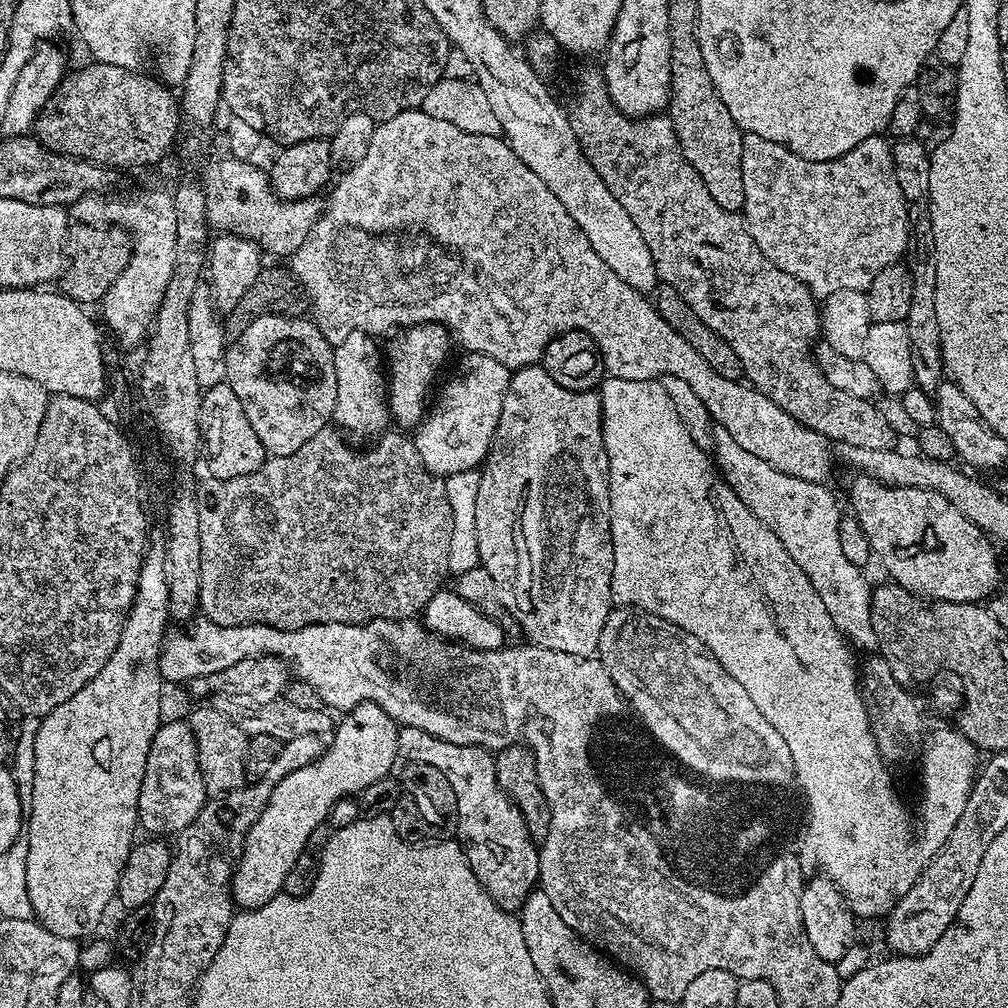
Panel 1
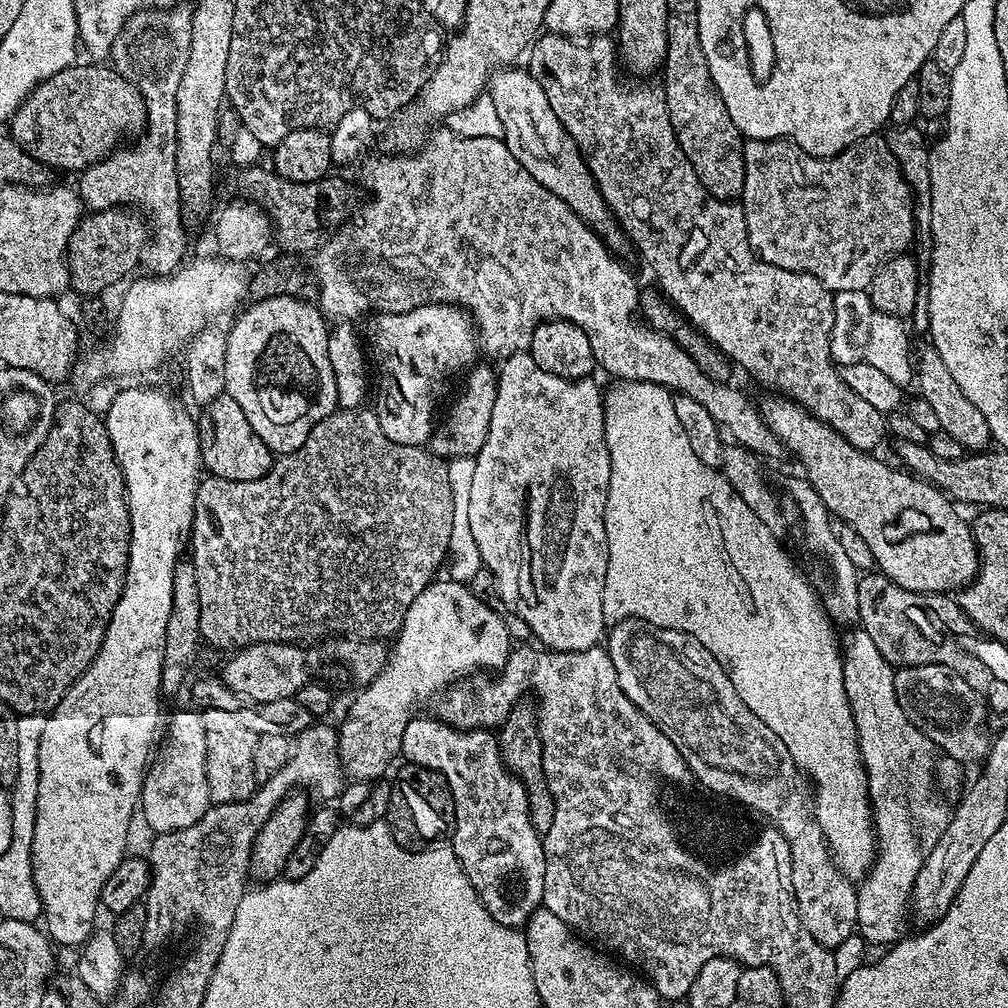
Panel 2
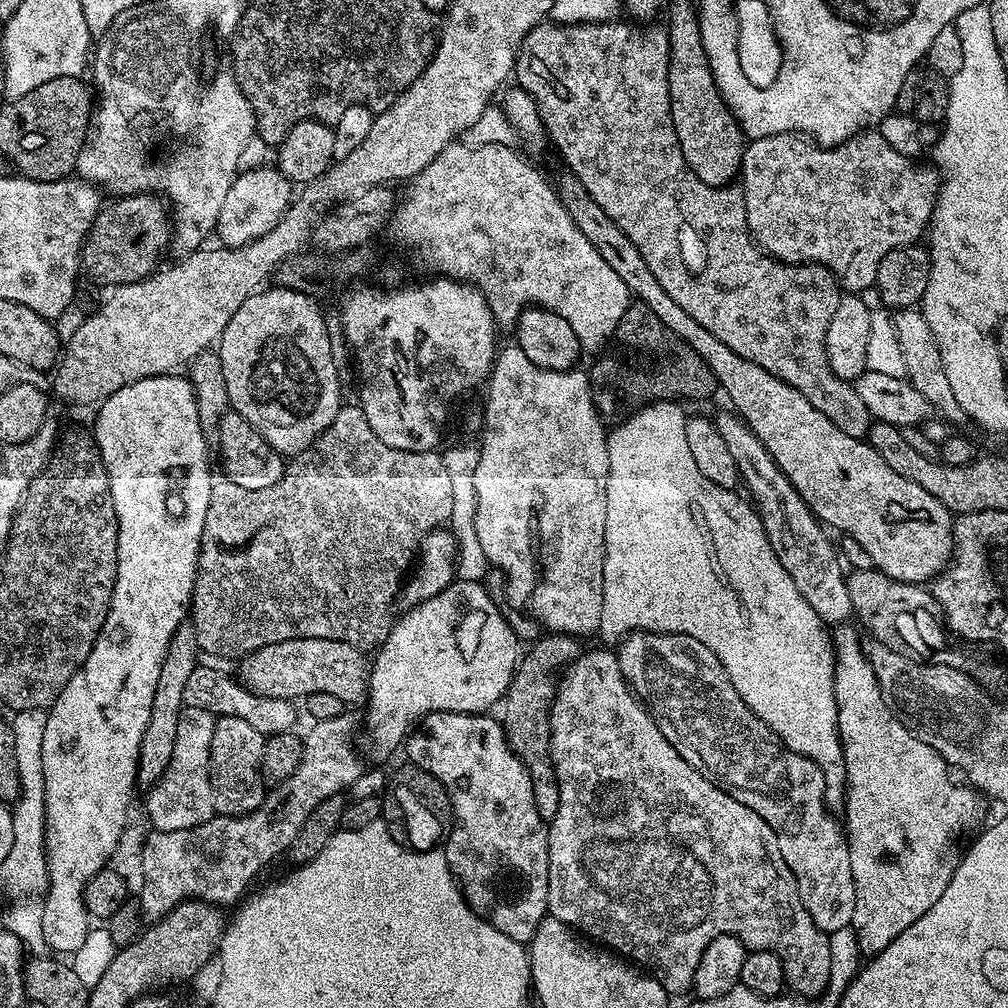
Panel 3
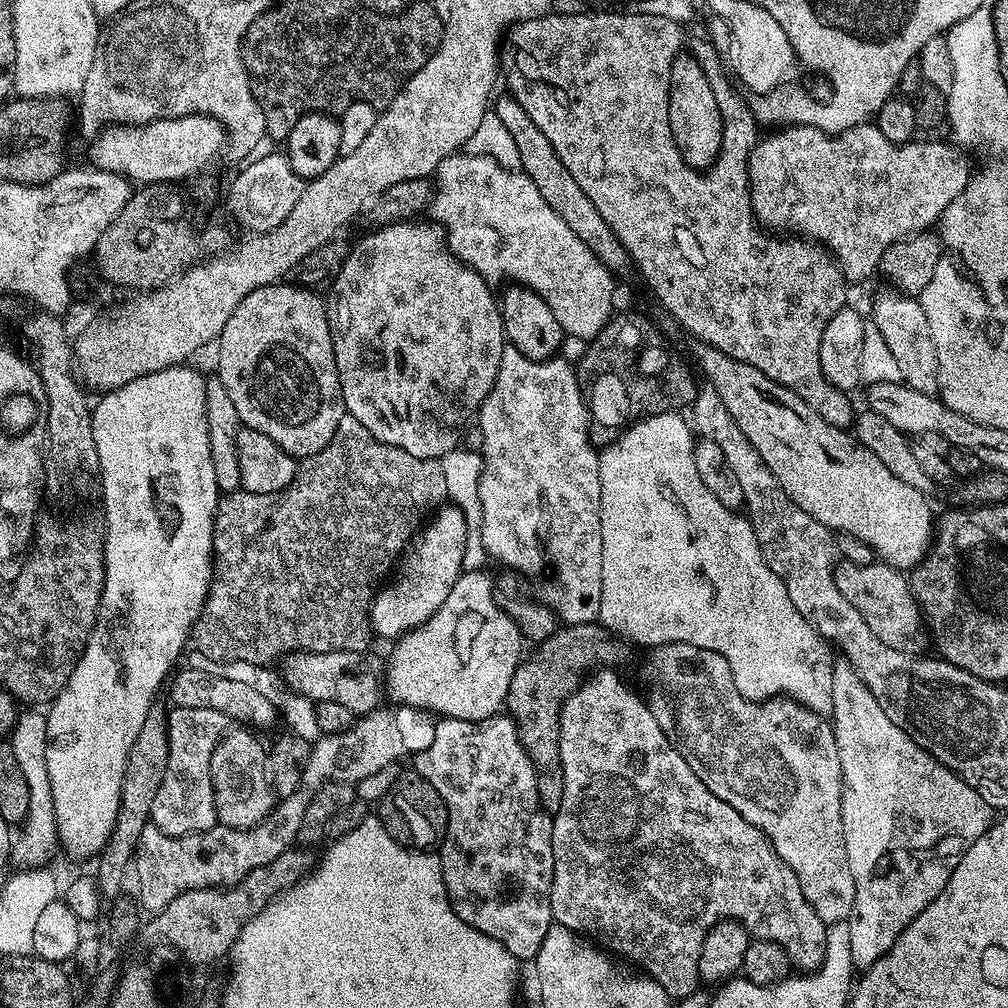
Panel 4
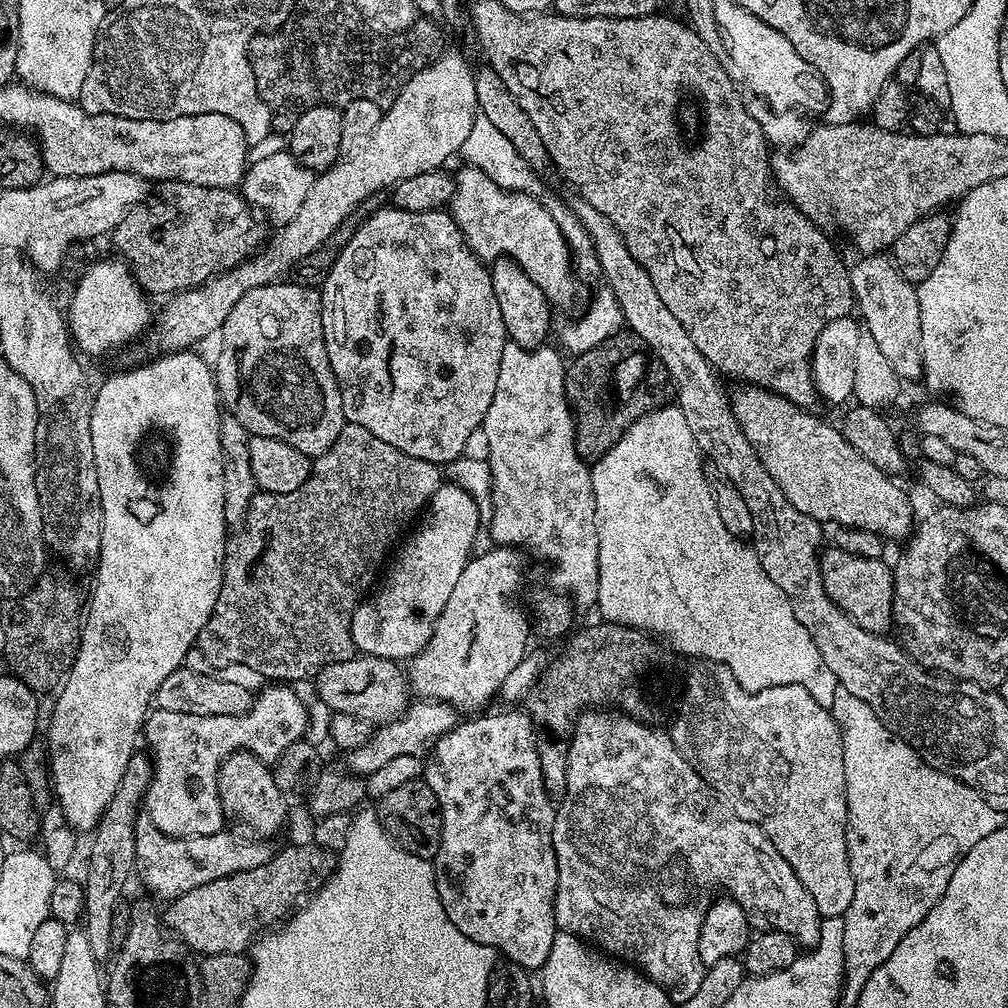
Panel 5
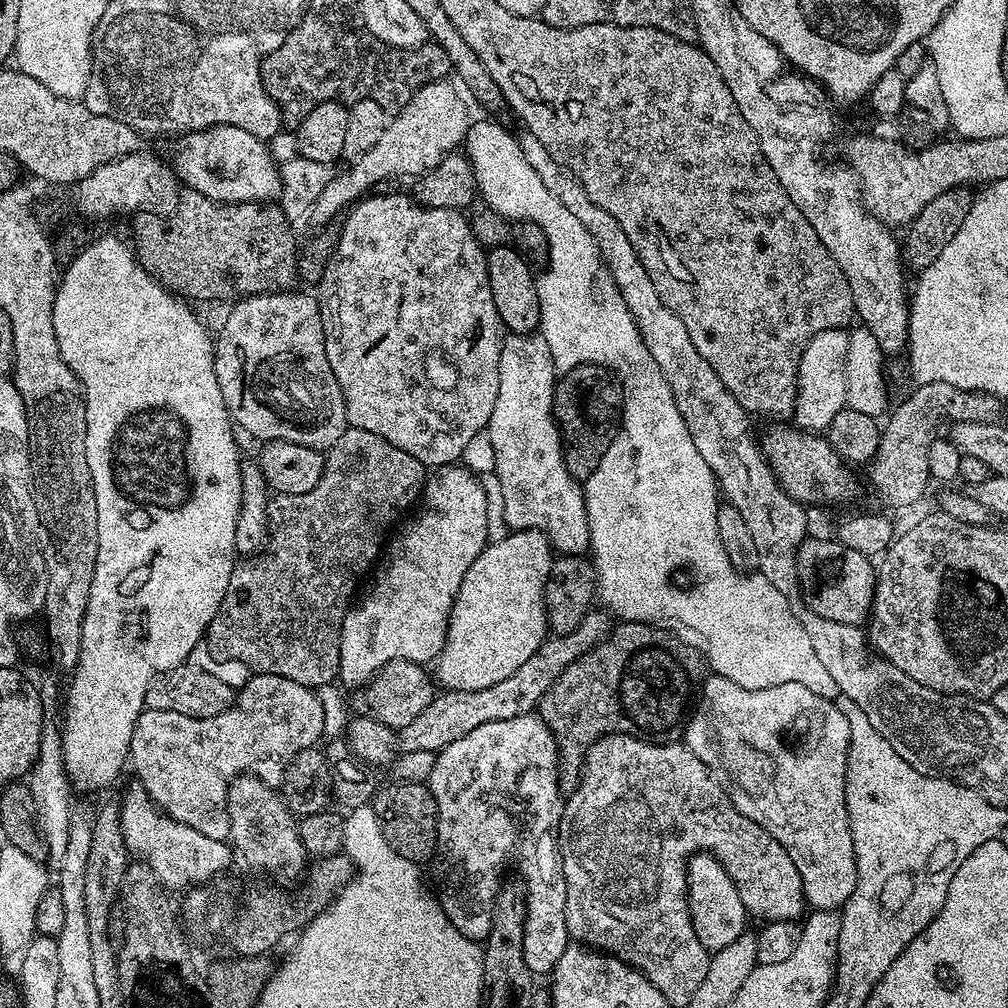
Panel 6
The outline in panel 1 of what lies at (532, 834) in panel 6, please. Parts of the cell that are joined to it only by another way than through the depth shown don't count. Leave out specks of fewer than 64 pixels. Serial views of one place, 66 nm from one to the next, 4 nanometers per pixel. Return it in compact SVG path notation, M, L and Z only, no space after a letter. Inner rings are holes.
M405 727L396 733L396 751L401 761L434 766L434 770L442 770L442 774L446 774L446 782L450 782L456 799L454 832L457 832L455 835L460 847L464 849L470 870L474 870L486 894L490 894L490 898L502 910L519 913L524 900L537 887L540 879L540 850L537 841L529 834L522 814L502 790L502 786L498 786L493 753L478 744L446 742L442 738L434 738L434 734L426 734L426 730Z

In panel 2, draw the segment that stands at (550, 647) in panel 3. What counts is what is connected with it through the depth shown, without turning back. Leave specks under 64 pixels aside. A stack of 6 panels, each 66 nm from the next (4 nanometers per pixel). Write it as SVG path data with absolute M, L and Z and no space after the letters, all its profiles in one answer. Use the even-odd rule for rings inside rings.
M517 703L507 709L504 723L498 729L500 741L500 757L505 768L519 780L528 795L528 809L530 810L530 822L534 830L541 834L548 832L554 822L554 810L556 803L548 789L548 783L542 770L542 746L540 740L540 727L536 724L536 708L533 705Z

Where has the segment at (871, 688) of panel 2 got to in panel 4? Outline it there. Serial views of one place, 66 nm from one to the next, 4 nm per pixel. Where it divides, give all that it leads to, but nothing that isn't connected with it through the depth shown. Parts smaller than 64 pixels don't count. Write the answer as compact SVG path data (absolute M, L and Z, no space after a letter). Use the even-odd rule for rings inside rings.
M847 662L832 665L832 736L842 774L842 830L846 838L846 858L850 858L850 874L854 874L854 906L847 922L853 966L863 970L874 966L894 942L898 934L938 898L950 874L956 869L966 849L974 846L994 823L994 810L960 776L954 775L942 762L918 746L874 702L870 690Z

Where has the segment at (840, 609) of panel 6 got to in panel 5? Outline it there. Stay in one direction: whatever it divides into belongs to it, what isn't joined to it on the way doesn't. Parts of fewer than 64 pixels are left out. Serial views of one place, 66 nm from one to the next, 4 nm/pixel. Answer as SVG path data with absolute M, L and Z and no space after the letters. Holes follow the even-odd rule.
M828 546L821 551L820 577L826 594L840 609L862 630L870 630L877 634L887 633L893 627L892 618L892 568L884 565L883 559L858 558L858 554L846 554L846 550L838 550Z

